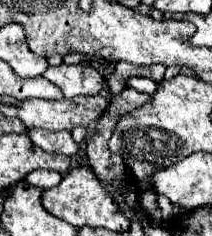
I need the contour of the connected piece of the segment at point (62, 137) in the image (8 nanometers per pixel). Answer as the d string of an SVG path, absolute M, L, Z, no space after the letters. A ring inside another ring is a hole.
M32 129L28 131L28 137L32 139L34 145L48 153L62 153L62 155L74 155L78 151L76 141L72 139L70 131L44 131L44 129Z

